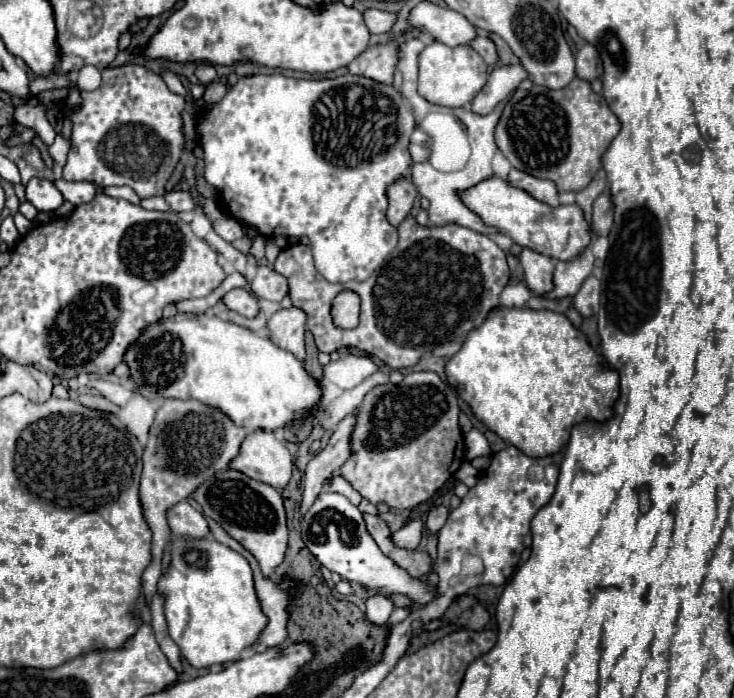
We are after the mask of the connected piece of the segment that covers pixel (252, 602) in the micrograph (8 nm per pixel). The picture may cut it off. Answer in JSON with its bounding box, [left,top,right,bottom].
[157,537,267,669]

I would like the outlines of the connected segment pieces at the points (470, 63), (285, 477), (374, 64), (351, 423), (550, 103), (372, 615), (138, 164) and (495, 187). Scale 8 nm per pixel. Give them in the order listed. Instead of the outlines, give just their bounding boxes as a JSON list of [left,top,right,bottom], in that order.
[[419,43,487,107],[231,431,293,491],[349,41,397,85],[301,415,355,519],[495,77,619,191],[367,593,393,625],[63,65,195,211],[459,175,589,261]]

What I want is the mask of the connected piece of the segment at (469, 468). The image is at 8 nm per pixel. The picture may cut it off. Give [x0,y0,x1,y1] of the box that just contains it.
[455,463,477,487]

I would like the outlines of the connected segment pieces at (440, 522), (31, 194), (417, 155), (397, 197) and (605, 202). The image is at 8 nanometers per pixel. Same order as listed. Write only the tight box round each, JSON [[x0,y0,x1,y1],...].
[[427,505,449,533],[25,179,63,211],[409,143,429,163],[387,177,417,227],[593,193,613,235]]

